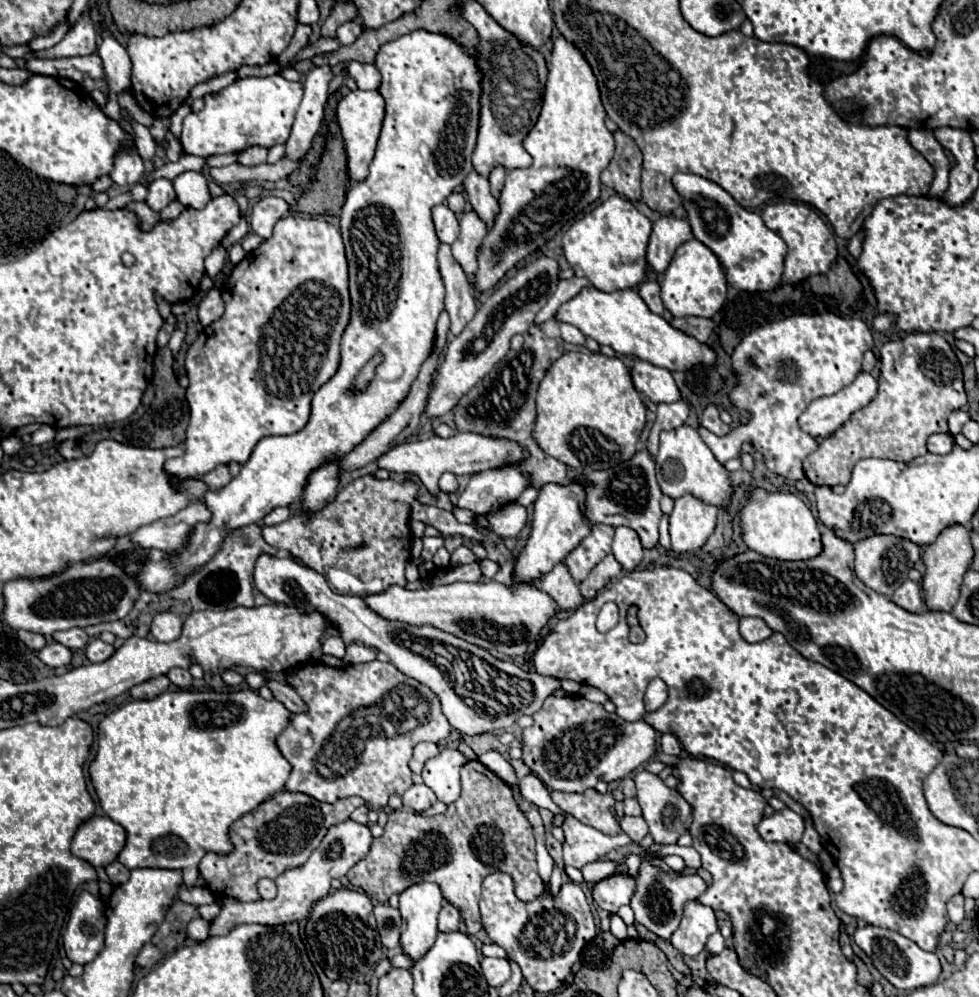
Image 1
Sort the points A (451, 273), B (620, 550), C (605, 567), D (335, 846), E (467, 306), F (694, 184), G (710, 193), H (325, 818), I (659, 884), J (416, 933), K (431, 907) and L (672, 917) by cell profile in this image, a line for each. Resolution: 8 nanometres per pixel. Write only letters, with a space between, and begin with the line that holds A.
A E
B
C
D
F G
H
I L
J K

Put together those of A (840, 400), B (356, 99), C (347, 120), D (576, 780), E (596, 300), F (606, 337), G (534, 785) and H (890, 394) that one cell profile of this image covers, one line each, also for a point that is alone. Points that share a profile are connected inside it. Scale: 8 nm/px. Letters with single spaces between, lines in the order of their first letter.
A
B C
D
E F
G
H

